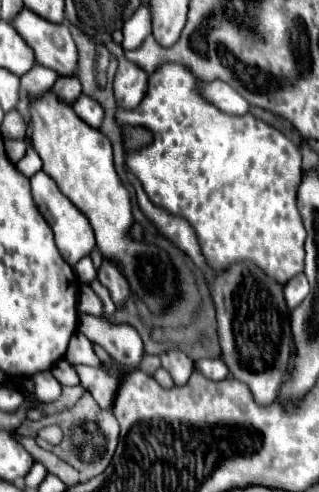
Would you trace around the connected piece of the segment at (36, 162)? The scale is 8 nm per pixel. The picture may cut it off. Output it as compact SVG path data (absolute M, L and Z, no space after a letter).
M30 148L30 150L26 152L26 156L16 164L16 170L18 170L20 174L24 174L26 178L34 176L40 168L42 168L42 160L40 160L40 156L34 152L34 148Z

